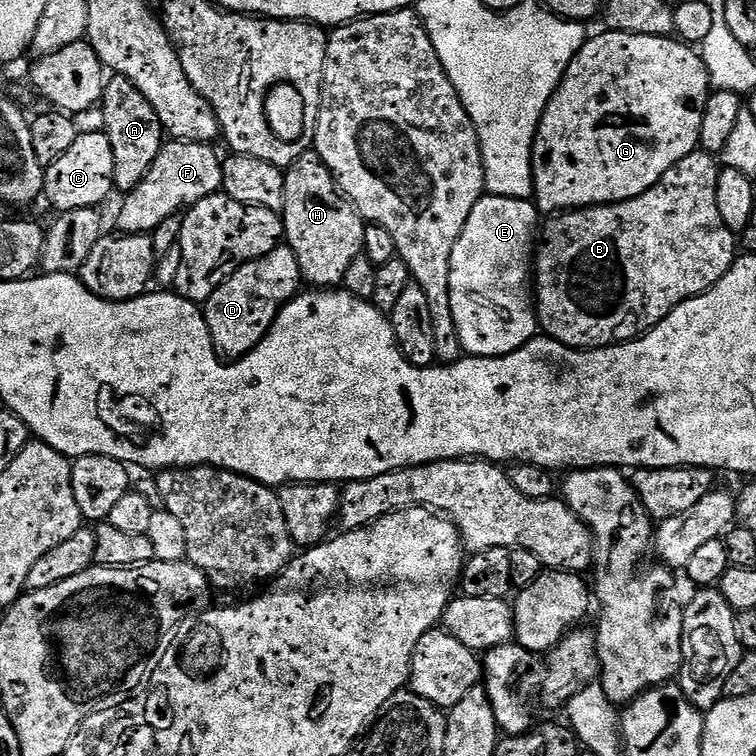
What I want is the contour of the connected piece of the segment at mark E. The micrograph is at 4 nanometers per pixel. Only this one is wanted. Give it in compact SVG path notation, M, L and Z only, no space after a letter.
M486 194L470 210L470 218L466 218L466 226L454 246L454 254L450 258L450 310L454 318L454 326L458 326L458 338L462 342L465 353L469 356L505 356L518 350L524 344L529 344L538 332L538 321L534 307L534 245L538 240L538 224L536 228L538 209L531 199L519 200L505 196Z

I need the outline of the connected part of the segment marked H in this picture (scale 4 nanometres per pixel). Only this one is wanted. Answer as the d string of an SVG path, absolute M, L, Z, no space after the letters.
M315 150L303 152L284 172L284 240L298 258L301 277L320 290L343 285L346 270L364 250L366 221L341 192L332 172Z

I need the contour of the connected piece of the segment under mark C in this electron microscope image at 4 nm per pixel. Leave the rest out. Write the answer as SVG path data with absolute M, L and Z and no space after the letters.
M84 130L74 142L74 146L70 146L70 150L66 150L62 158L58 158L58 162L45 167L42 196L56 207L57 213L96 208L108 195L113 195L113 178L114 150L110 146L110 138L103 130Z

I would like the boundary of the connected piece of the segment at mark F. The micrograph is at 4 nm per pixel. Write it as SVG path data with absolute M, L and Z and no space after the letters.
M169 139L158 158L154 158L154 166L150 166L146 178L121 199L124 201L116 216L120 227L117 229L130 236L150 234L181 209L187 210L202 198L217 195L224 186L224 160L214 149L212 144Z

